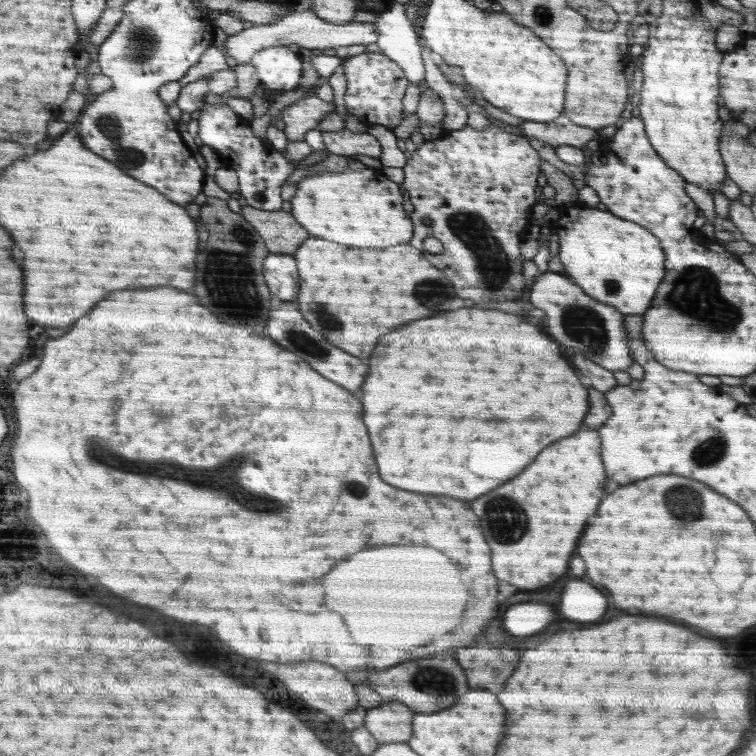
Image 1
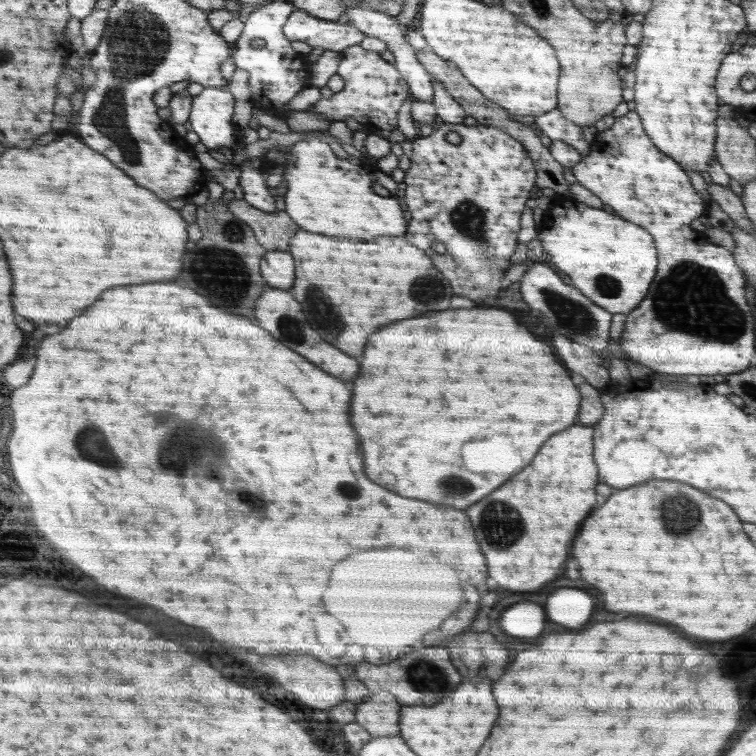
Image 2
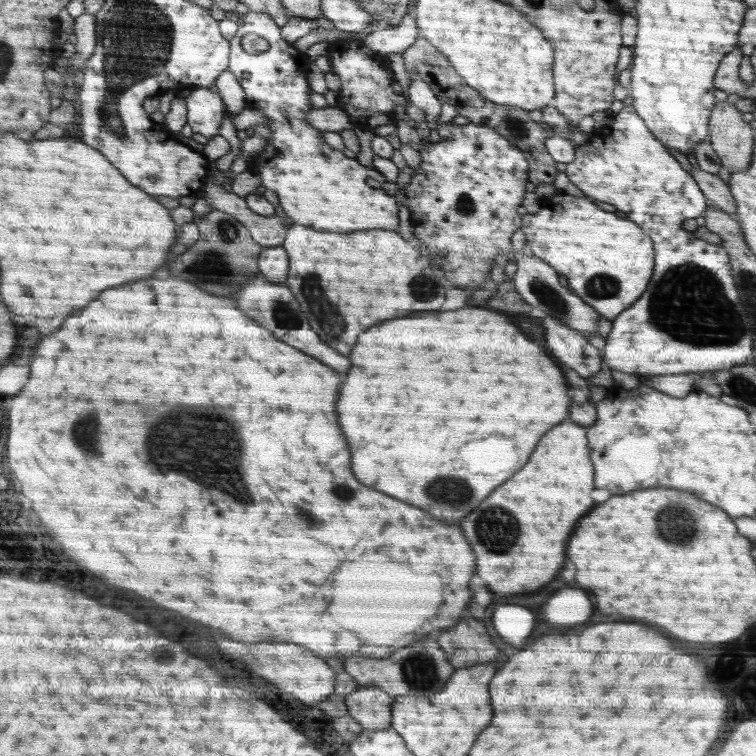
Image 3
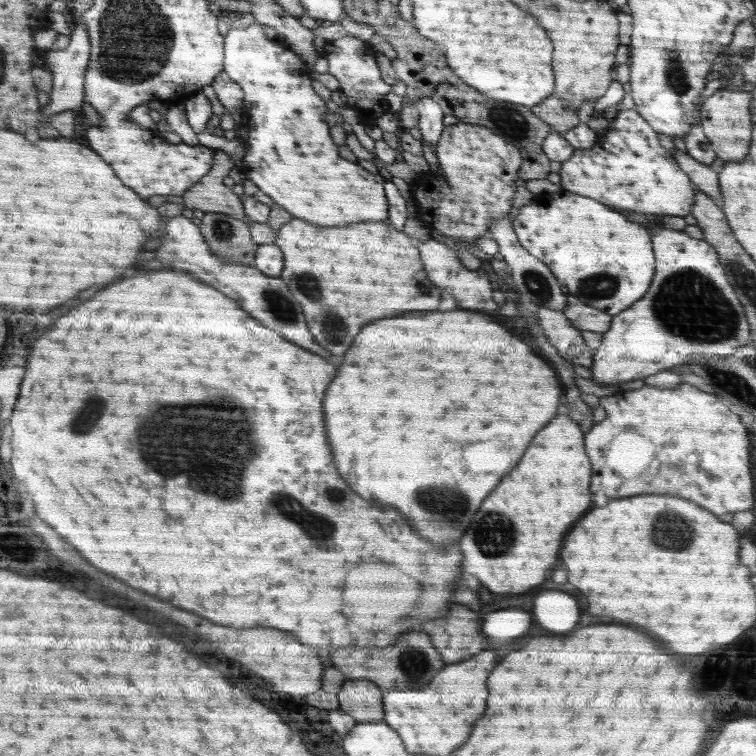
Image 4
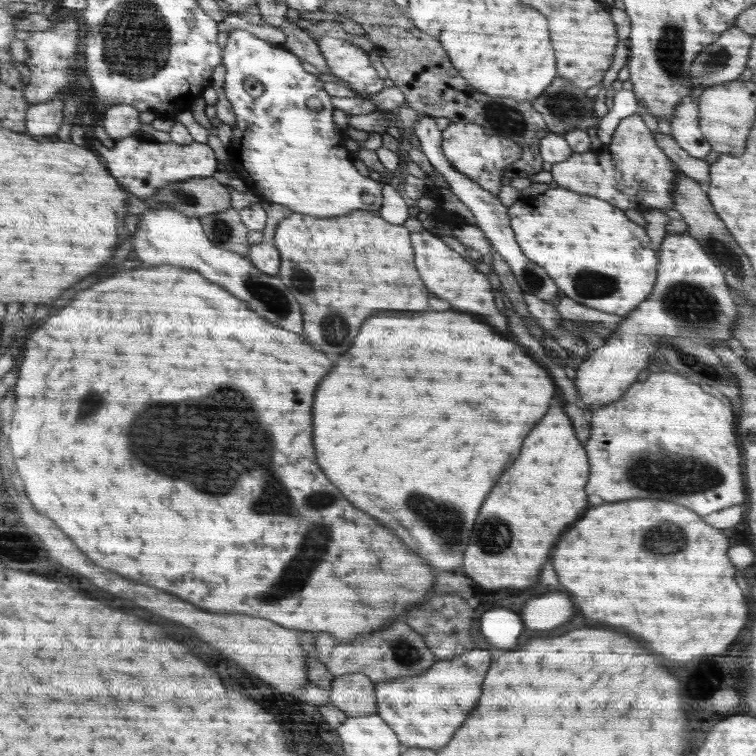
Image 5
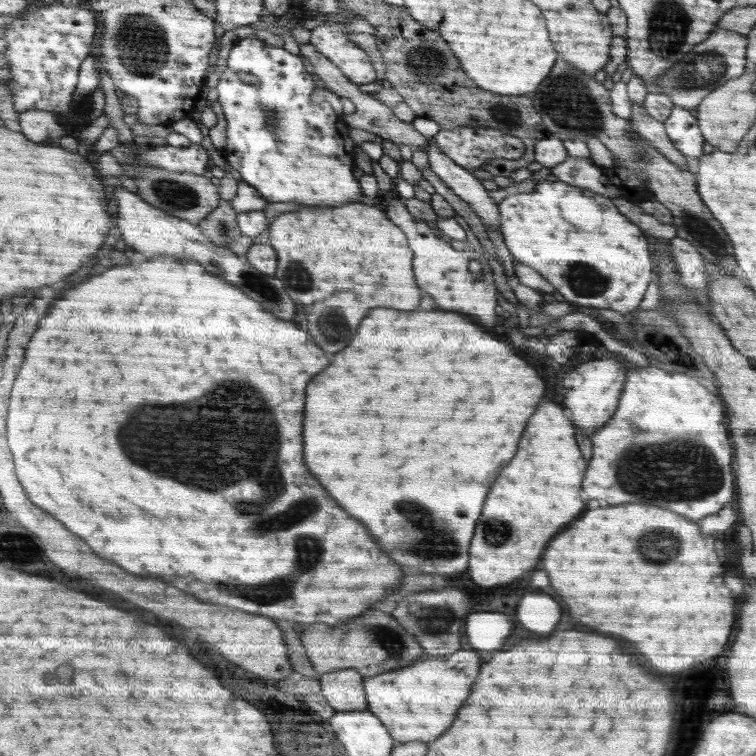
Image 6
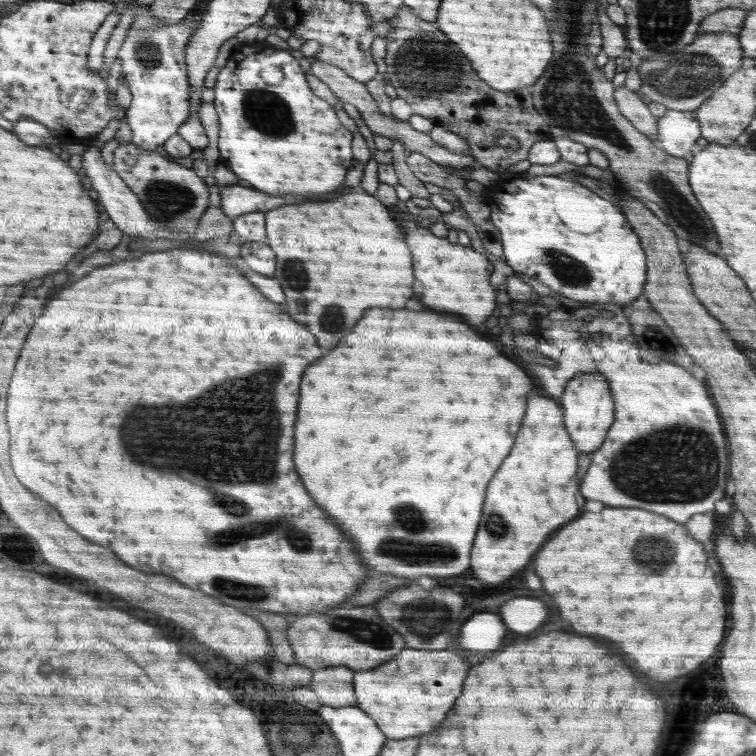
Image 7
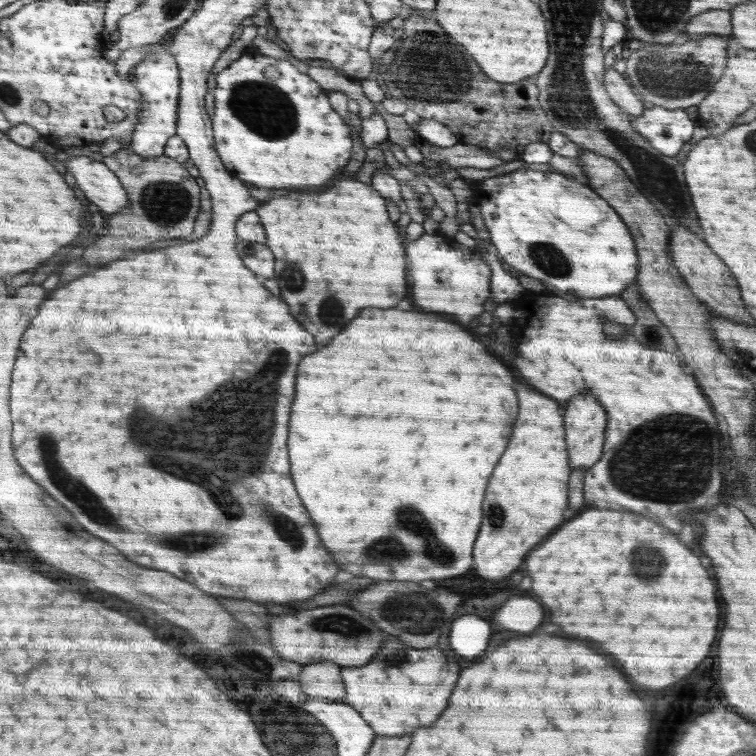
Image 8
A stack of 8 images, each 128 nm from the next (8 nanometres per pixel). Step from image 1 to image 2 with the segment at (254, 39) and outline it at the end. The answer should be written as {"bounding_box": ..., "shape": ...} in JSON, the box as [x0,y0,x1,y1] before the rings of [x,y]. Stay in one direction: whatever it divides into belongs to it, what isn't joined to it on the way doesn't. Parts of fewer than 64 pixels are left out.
{"bounding_box":[283,10,365,52],"shape":[[[294,10],[283,25],[288,40],[301,40],[313,48],[341,52],[354,44],[360,44],[365,34],[349,24],[326,21],[302,10]]]}

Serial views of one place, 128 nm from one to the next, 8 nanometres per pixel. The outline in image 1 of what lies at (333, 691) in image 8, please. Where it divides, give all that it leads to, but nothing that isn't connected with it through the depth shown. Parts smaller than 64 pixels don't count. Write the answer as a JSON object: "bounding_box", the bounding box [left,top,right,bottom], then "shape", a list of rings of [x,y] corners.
{"bounding_box":[365,701,415,744],"shape":[[[383,701],[376,708],[368,708],[365,727],[379,744],[404,742],[411,739],[415,712],[400,702]]]}

